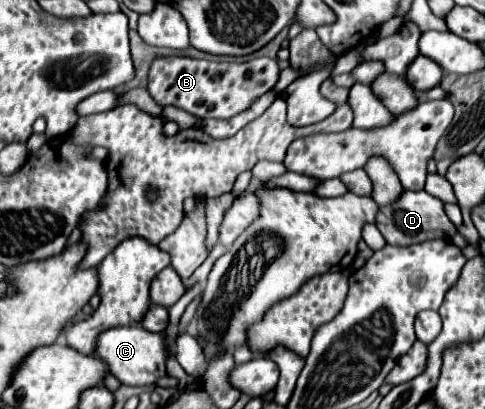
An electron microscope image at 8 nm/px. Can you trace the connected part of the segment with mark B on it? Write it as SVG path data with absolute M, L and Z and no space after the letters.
M289 26L262 49L242 57L215 56L202 51L192 53L191 57L156 57L148 71L146 89L160 107L174 105L200 119L230 119L250 109L250 105L258 97L262 97L276 85L280 77L277 52L288 31Z

